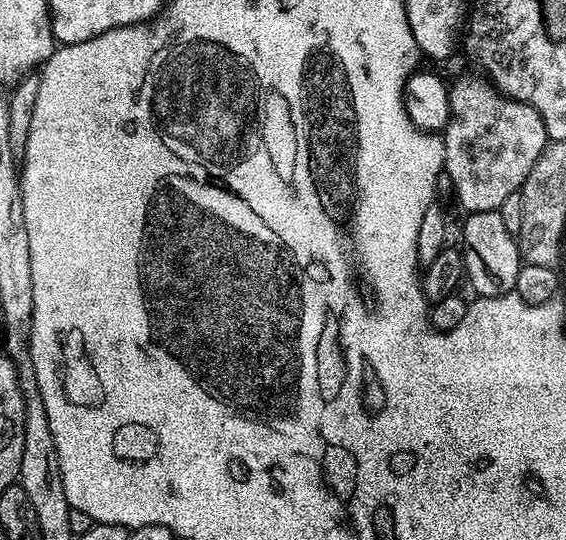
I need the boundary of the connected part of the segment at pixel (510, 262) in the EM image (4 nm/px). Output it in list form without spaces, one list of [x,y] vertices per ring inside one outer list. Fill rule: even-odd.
[[[470,212],[463,217],[464,244],[462,255],[467,283],[472,283],[477,297],[507,296],[518,282],[518,270],[522,263],[517,237],[502,223],[502,214],[495,212]]]

